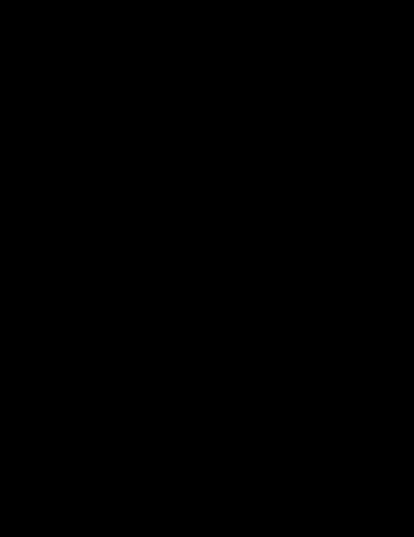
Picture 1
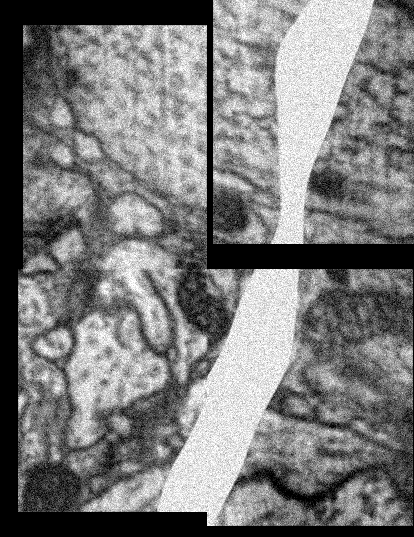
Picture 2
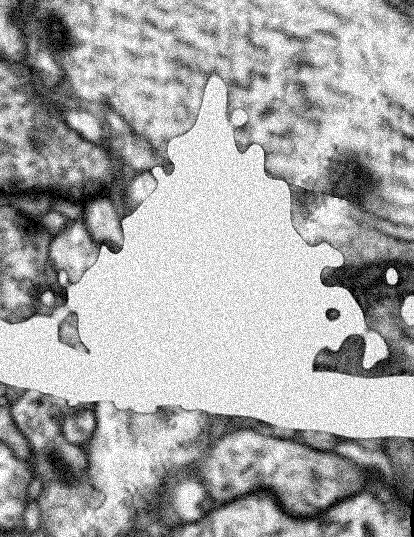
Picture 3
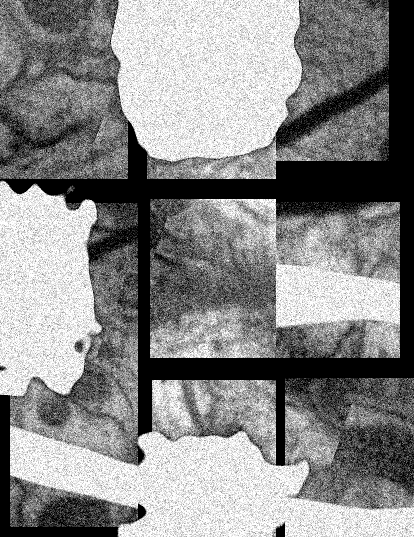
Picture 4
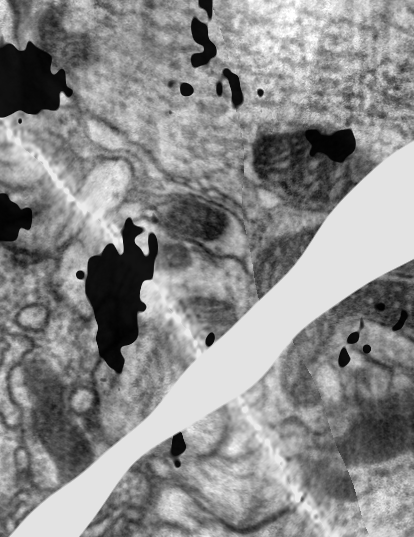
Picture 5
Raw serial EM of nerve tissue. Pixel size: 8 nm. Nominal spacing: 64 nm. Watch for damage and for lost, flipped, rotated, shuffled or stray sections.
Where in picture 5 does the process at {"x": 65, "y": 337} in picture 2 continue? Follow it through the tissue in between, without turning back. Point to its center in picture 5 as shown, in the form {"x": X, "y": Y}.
{"x": 84, "y": 401}

